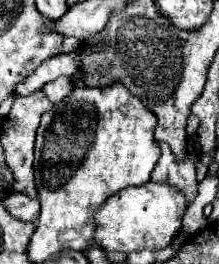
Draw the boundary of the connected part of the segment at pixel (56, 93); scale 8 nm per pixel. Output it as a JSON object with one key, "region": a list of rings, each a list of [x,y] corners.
{"region":[[[59,77],[55,81],[49,81],[45,83],[43,91],[47,93],[47,97],[51,99],[51,103],[59,103],[63,101],[63,97],[67,97],[67,93],[71,93],[71,81],[67,77]]]}

